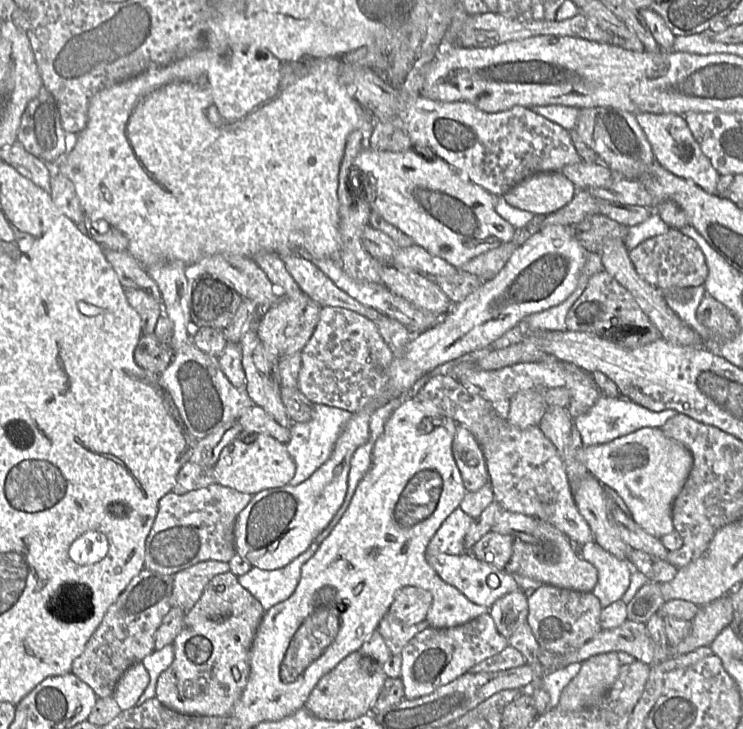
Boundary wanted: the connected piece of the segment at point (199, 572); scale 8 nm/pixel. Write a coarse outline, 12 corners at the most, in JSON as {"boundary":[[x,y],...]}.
{"boundary":[[206,560],[173,575],[170,606],[191,610],[210,580],[230,570]]}

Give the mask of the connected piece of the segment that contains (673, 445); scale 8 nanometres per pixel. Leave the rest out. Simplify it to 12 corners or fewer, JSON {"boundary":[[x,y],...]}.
{"boundary":[[661,428],[578,459],[660,539],[693,456]]}

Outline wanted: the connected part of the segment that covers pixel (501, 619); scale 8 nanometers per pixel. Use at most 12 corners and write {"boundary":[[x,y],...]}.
{"boundary":[[523,589],[497,599],[490,607],[498,632],[510,639],[527,621]]}

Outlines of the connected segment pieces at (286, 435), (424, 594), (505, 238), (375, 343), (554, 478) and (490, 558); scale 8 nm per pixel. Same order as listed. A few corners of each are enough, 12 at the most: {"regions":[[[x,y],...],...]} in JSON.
{"regions":[[[253,405],[237,418],[242,433],[262,433],[286,444],[290,429]],[[405,586],[387,611],[406,625],[425,621],[432,594]],[[361,151],[370,211],[457,269],[512,241],[496,196],[432,154]],[[321,307],[298,387],[353,414],[393,354],[374,321]],[[450,375],[417,401],[465,426],[502,510],[594,541],[563,461],[538,426],[507,419]],[[491,531],[469,552],[505,570],[515,537]]]}

